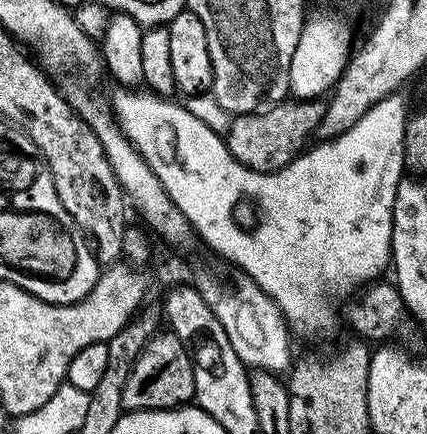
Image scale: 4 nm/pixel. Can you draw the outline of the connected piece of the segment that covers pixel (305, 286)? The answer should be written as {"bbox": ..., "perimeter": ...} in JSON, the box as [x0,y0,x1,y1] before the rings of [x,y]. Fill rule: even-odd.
{"bbox":[114,89,409,338],"perimeter":[[[120,89],[120,94],[115,98],[114,117],[117,119],[117,125],[126,138],[131,141],[132,146],[139,151],[139,155],[146,160],[149,168],[161,180],[169,200],[177,204],[177,208],[189,220],[192,231],[200,238],[209,249],[215,254],[220,254],[227,262],[232,262],[235,266],[240,266],[242,273],[252,278],[267,293],[277,308],[286,318],[290,329],[297,335],[304,334],[311,338],[314,334],[323,334],[326,330],[331,330],[335,326],[335,318],[331,315],[331,298],[350,299],[360,288],[376,281],[383,269],[388,269],[391,261],[391,229],[393,228],[393,204],[397,196],[397,188],[405,177],[405,143],[407,140],[407,119],[409,109],[403,103],[402,93],[396,92],[390,94],[385,100],[373,104],[349,132],[330,140],[320,141],[319,146],[304,149],[302,152],[294,155],[291,163],[281,170],[264,172],[262,170],[250,170],[248,166],[243,166],[227,150],[227,143],[224,135],[217,134],[209,126],[197,120],[191,112],[187,110],[186,105],[179,106],[175,100],[168,100],[166,97],[152,94],[150,92],[136,92],[134,89]]]}

